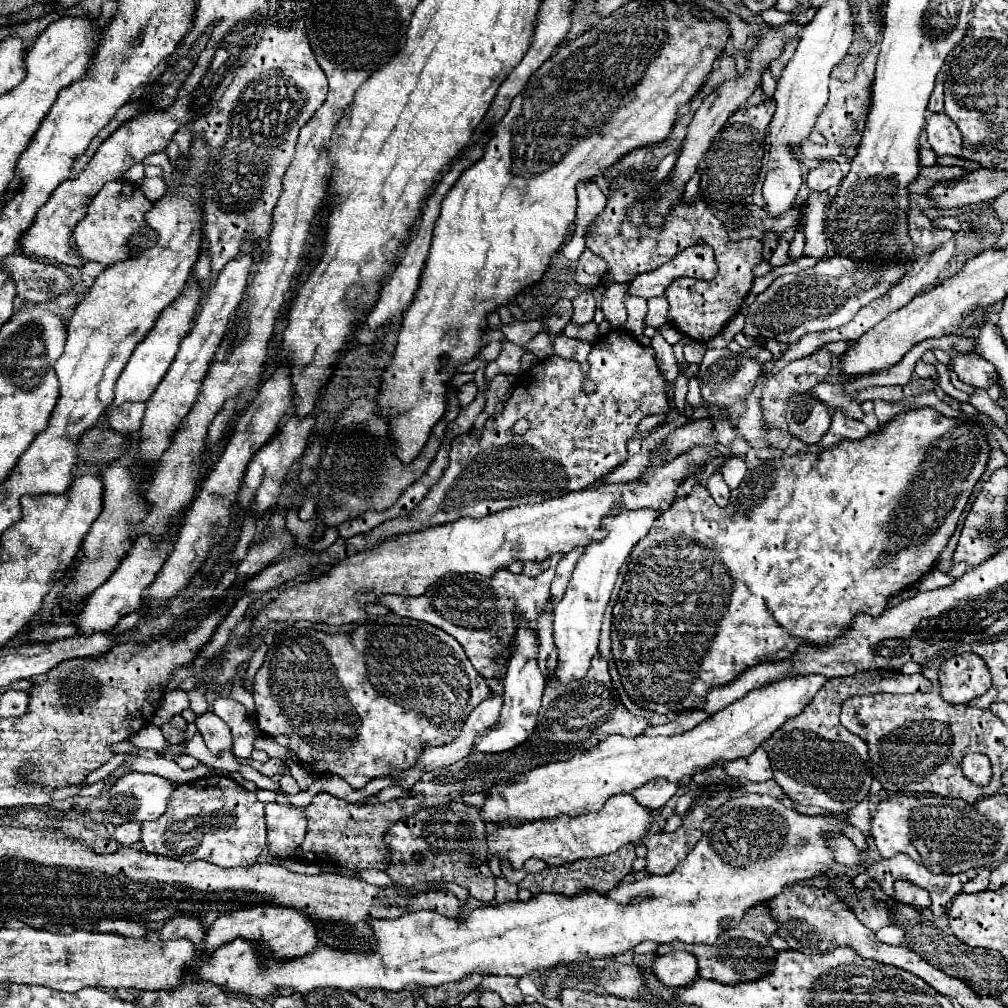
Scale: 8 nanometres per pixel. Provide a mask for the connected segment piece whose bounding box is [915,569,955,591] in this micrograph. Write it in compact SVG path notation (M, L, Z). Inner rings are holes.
M933 569L933 571L929 571L915 587L917 587L919 591L929 591L929 589L937 589L937 587L949 585L949 583L953 583L953 581L955 581L955 577L947 577L947 575L943 575L941 571Z

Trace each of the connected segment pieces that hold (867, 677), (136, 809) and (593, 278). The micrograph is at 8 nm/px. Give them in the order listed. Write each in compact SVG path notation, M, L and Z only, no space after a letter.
M857 671L857 675L825 681L809 707L805 707L797 719L789 719L781 731L775 731L771 739L763 743L773 763L773 779L781 785L783 793L799 805L819 805L831 813L847 813L869 793L873 773L865 741L839 723L841 703L853 695L925 693L929 687L931 681L923 673L905 675L901 671Z
M127 773L121 779L117 779L113 787L105 789L103 795L91 799L81 811L85 813L83 817L87 817L95 823L113 823L113 825L121 825L127 821L143 823L143 821L151 821L151 819L157 819L163 815L175 789L177 789L177 783L173 783L171 779L163 779L161 775Z
M585 249L575 265L575 279L585 287L593 287L593 285L599 285L599 279L605 271L607 271L607 265L603 263L603 259L599 259L589 249Z

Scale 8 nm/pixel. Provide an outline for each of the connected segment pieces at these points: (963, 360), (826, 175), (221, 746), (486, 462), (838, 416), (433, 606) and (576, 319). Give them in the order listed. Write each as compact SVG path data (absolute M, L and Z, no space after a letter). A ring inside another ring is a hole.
M955 351L951 355L949 369L955 371L957 377L963 383L973 385L973 387L985 387L987 389L991 383L997 381L995 367L987 359L981 359L977 353L961 353L961 351Z
M821 161L819 167L809 169L807 173L807 185L813 191L825 191L831 189L841 181L841 165L837 161Z
M205 711L203 715L199 715L195 719L195 725L213 755L233 749L233 735L229 731L229 725L221 717L217 717L213 711Z
M611 329L609 333L605 333L591 347L591 353L587 355L587 363L589 363L589 379L597 387L593 393L583 391L585 373L581 371L577 361L549 357L533 365L529 371L521 373L517 377L517 385L503 413L487 421L479 435L471 431L467 435L461 435L461 445L451 445L449 467L445 469L443 479L431 487L429 495L421 501L421 505L413 509L411 515L385 521L379 527L363 535L355 535L349 539L339 537L329 549L321 551L319 555L310 552L306 555L299 555L299 557L291 557L291 559L279 559L277 563L263 569L261 575L255 575L251 581L247 581L245 591L259 595L263 591L277 589L285 581L291 581L297 575L311 571L319 563L335 565L341 559L347 559L349 555L355 555L357 551L373 549L377 543L393 539L395 535L415 533L427 527L457 521L461 517L485 517L489 513L497 513L509 507L543 503L545 499L553 499L553 495L567 495L569 491L581 491L581 487L591 487L595 479L603 477L605 473L613 471L617 465L625 461L627 441L637 433L637 423L649 413L667 413L669 405L667 405L667 393L665 393L665 377L659 371L655 349L641 345L625 329ZM519 419L527 419L529 423L529 429L523 435L513 433L513 425Z
M835 411L829 431L821 437L821 443L817 443L815 447L827 449L827 447L831 447L843 439L853 439L853 441L863 439L867 433L869 433L869 429L865 427L863 421L853 421L843 411Z
M557 553L551 556L551 565L537 577L527 575L513 575L507 569L497 571L493 579L479 579L471 577L467 581L465 575L445 575L437 583L429 585L425 595L421 597L401 597L401 595L381 595L377 603L389 607L393 613L417 621L431 623L449 635L453 635L465 649L473 667L487 679L501 679L505 677L505 659L497 659L513 639L515 621L513 609L521 611L525 619L537 619L543 605L549 601L549 585L555 575L555 567L565 554Z
M581 295L573 301L573 317L571 317L571 323L577 325L577 327L583 327L587 323L593 321L593 315L595 315L595 297L593 295Z

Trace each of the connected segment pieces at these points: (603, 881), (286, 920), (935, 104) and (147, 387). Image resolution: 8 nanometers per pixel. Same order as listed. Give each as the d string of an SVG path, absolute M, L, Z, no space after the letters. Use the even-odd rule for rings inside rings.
M625 845L619 851L592 859L581 859L579 867L563 865L563 867L549 867L543 873L537 875L527 875L521 883L519 889L527 889L529 893L541 893L541 891L551 891L551 893L565 893L573 895L579 889L597 889L597 891L609 891L617 883L623 881L627 873L631 873L631 865L635 861L635 845Z
M275 905L237 909L237 911L219 915L205 935L205 951L213 951L223 943L233 941L235 937L243 937L243 939L251 939L251 941L265 941L267 947L279 959L301 957L301 955L313 951L315 945L319 943L315 923L309 921L307 915L301 915L301 911L291 911L289 907L275 907Z
M936 82L935 88L928 102L928 110L931 112L942 112L944 110L944 82Z
M191 281L183 293L175 299L173 305L169 305L161 317L155 321L155 327L147 333L147 337L135 347L131 359L127 361L121 377L117 379L117 385L115 385L115 399L113 403L107 407L107 409L117 409L121 407L123 403L127 401L147 401L151 397L151 393L157 389L159 381L163 379L163 375L167 373L171 361L175 359L175 353L179 349L179 343L183 341L183 337L191 331L193 327L193 317L199 309L199 303L201 303L201 297L203 297L203 291Z

